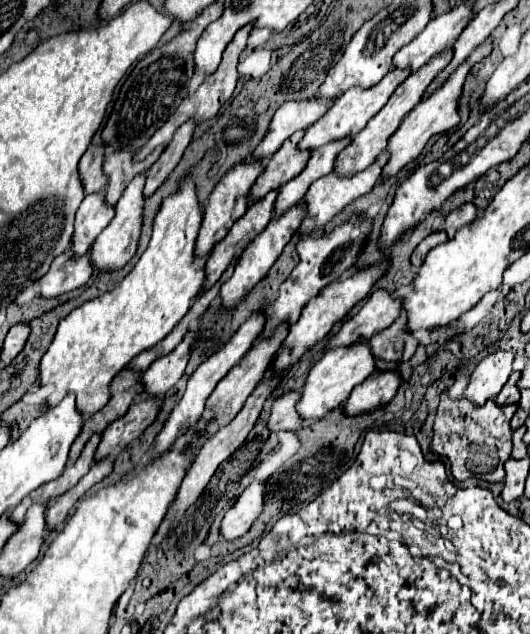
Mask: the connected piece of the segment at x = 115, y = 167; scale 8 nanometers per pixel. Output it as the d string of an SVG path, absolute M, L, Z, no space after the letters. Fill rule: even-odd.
M160 147L150 153L144 161L134 161L136 151L112 151L106 159L104 159L104 173L108 175L108 187L106 187L106 201L108 205L114 205L122 191L128 187L128 183L142 171L150 169L152 163L156 161L160 153Z

